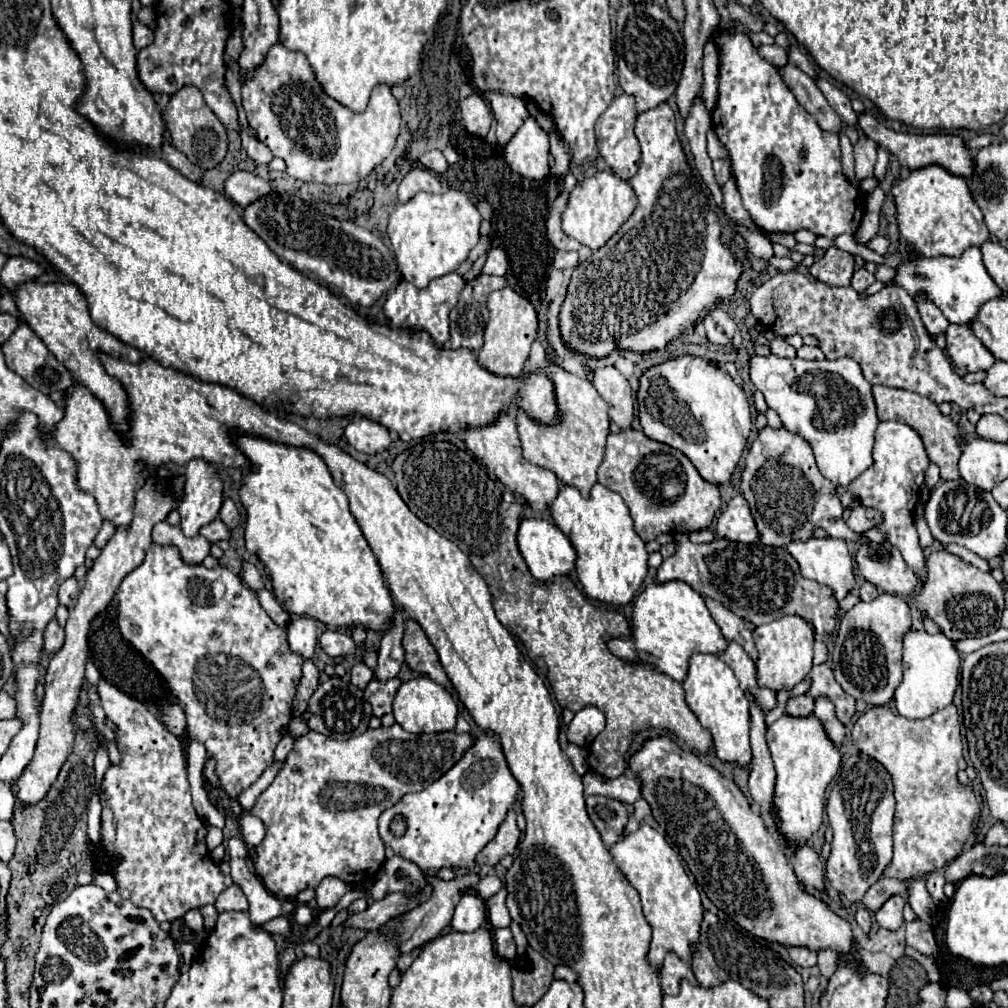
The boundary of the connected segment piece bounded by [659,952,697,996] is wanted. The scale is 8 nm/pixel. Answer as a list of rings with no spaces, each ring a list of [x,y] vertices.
[[[673,952],[667,954],[665,962],[663,962],[663,968],[659,972],[661,976],[661,988],[665,994],[677,994],[679,992],[679,982],[685,978],[689,980],[693,986],[697,986],[697,980],[693,976],[693,970],[689,964],[685,964],[683,960],[679,960]]]

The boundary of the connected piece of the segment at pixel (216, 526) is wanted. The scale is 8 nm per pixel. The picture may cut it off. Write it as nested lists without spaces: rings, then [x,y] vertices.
[[[215,518],[205,528],[201,528],[201,536],[205,536],[209,542],[219,542],[219,540],[229,540],[231,538],[231,530],[227,528],[225,522]]]

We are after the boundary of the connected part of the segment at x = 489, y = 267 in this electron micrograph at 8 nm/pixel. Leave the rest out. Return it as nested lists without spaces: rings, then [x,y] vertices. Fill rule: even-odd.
[[[493,248],[483,266],[483,274],[505,276],[505,272],[507,272],[507,252],[503,248]]]

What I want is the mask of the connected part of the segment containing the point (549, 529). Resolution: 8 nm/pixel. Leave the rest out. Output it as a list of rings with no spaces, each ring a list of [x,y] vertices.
[[[523,518],[519,524],[519,532],[517,532],[517,546],[519,546],[521,556],[525,558],[531,574],[539,582],[547,582],[549,578],[555,578],[561,574],[569,574],[575,568],[575,550],[571,546],[569,538],[549,520]]]

